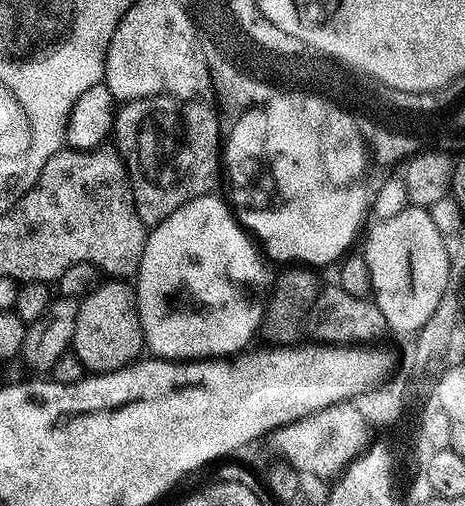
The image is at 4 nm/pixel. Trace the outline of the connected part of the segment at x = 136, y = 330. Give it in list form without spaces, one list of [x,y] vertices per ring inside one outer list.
[[[100,283],[98,288],[79,300],[70,351],[91,374],[124,368],[144,355],[143,331],[139,312],[135,309],[135,293],[126,283]]]

